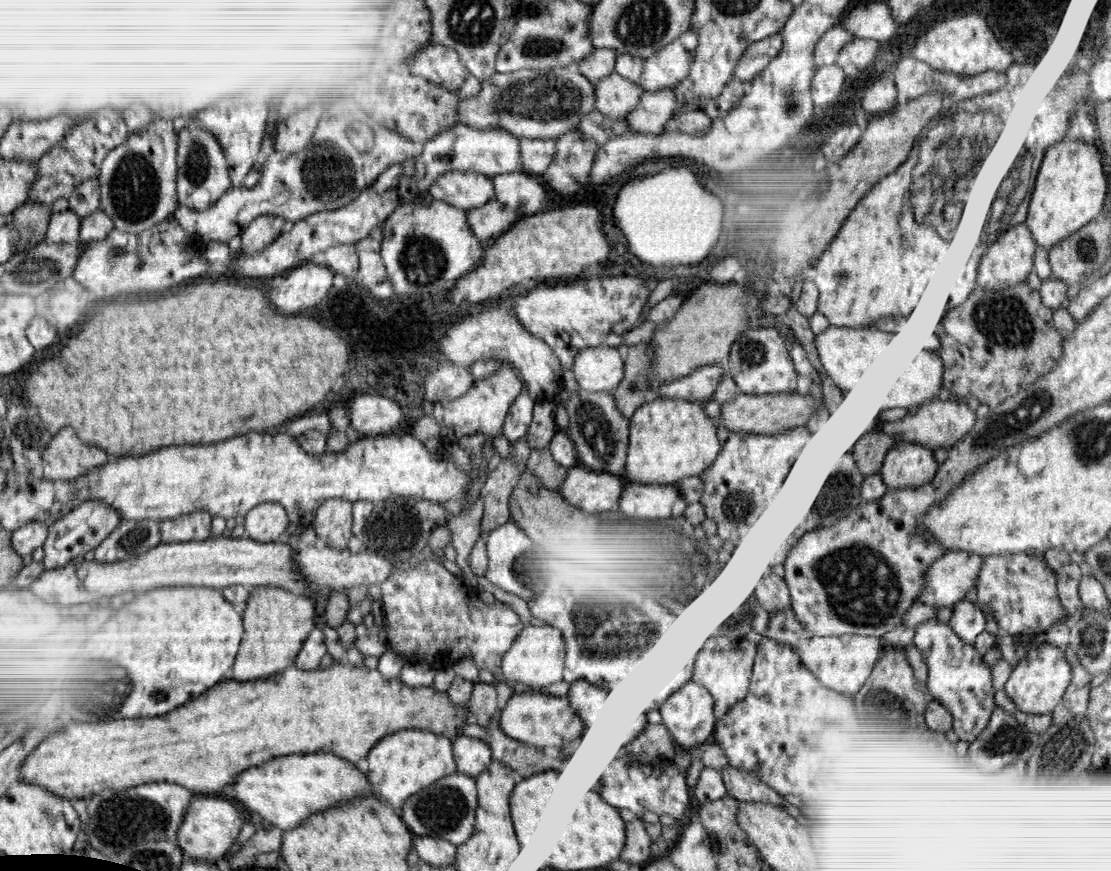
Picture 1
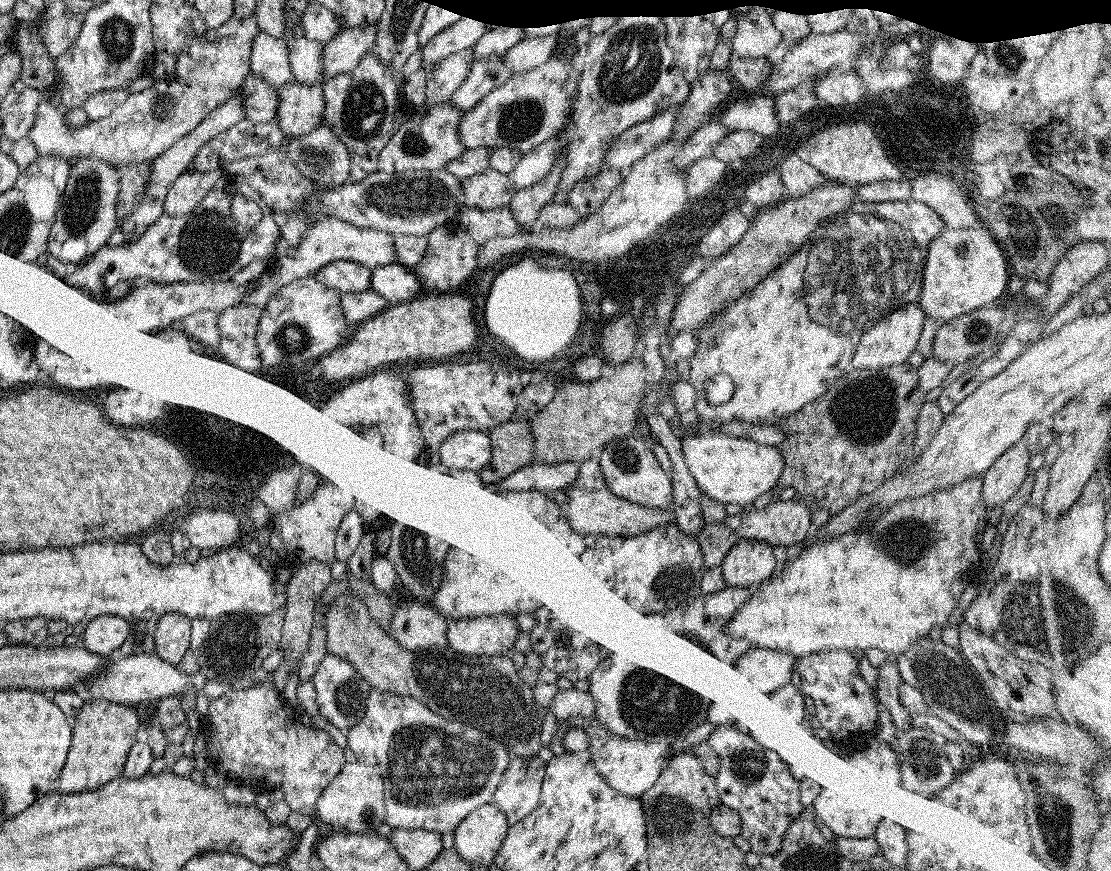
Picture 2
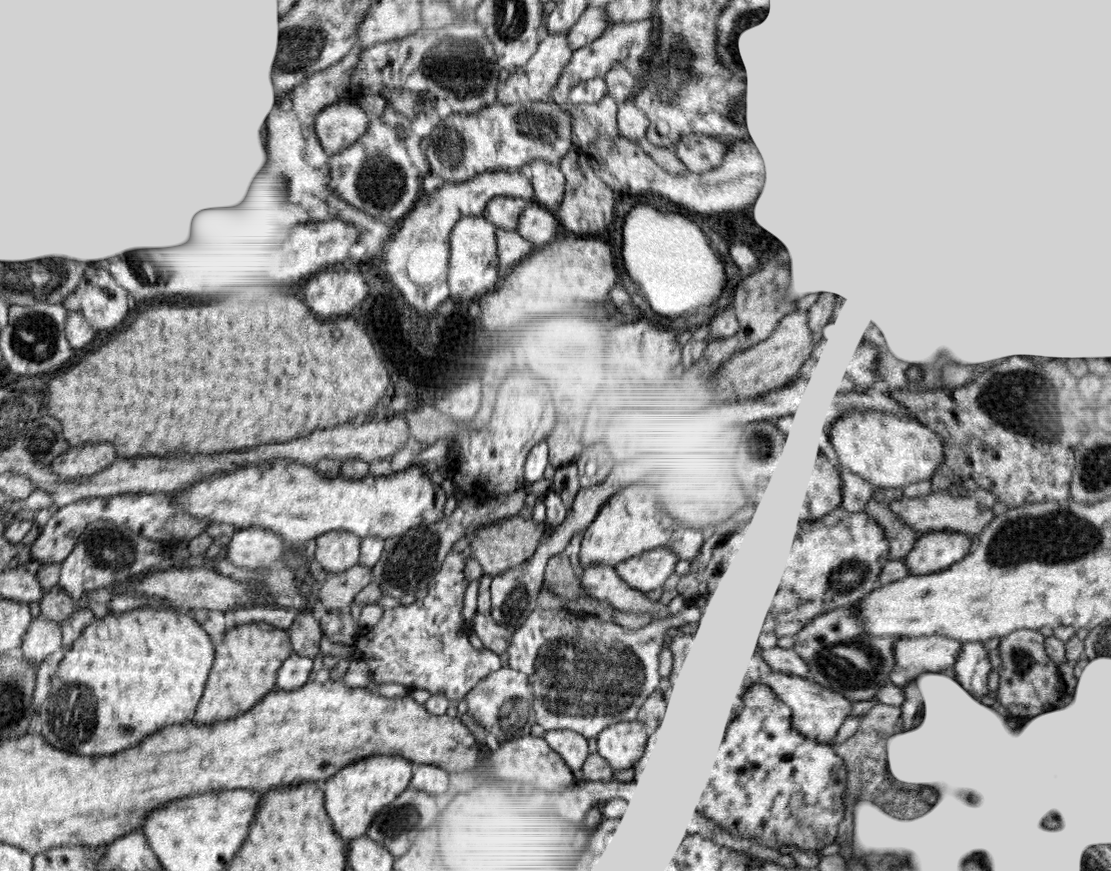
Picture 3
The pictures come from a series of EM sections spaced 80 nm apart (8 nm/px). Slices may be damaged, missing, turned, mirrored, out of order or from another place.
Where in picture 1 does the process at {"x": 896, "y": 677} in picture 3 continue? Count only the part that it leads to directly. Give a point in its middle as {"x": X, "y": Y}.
{"x": 952, "y": 577}

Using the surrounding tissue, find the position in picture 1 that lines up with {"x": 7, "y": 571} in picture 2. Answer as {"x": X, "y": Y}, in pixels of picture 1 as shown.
{"x": 162, "y": 470}

